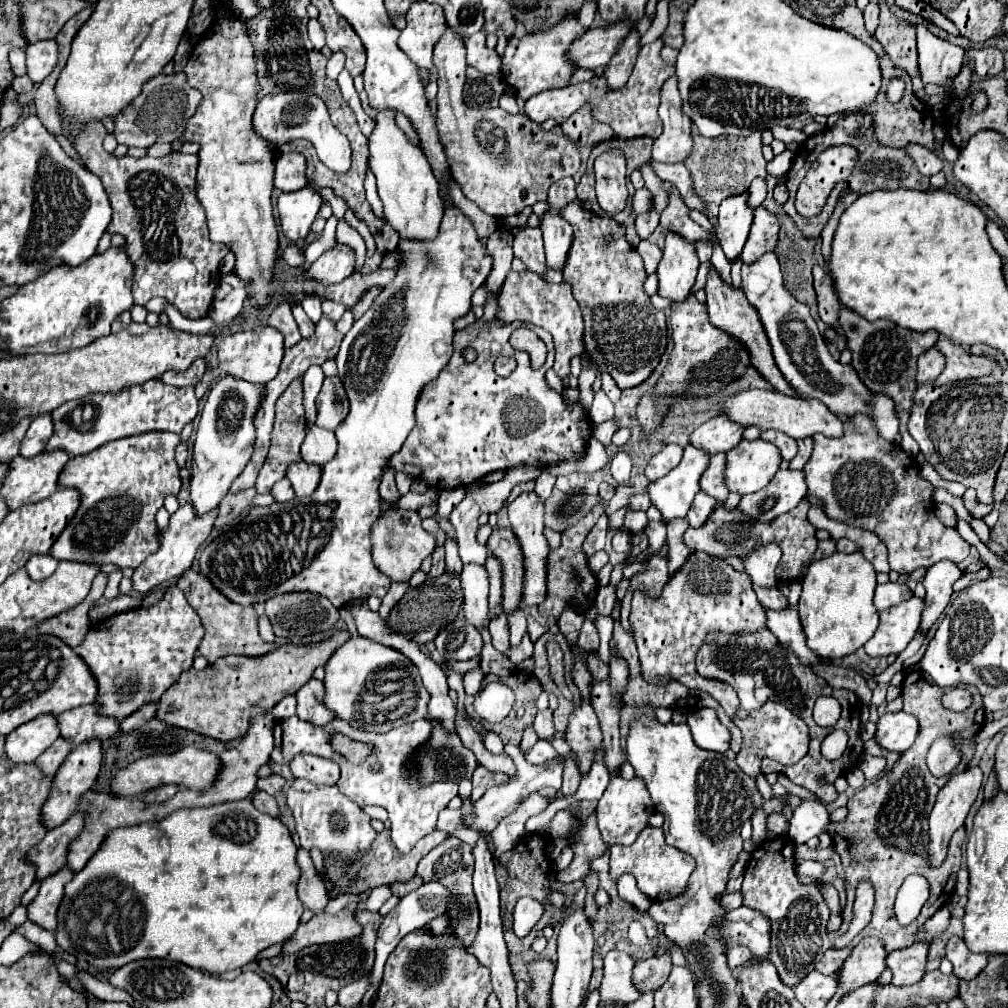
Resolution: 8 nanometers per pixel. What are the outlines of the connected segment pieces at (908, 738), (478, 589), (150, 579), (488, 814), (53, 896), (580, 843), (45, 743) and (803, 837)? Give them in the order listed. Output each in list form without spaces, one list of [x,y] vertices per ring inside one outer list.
[[[904,710],[898,712],[886,712],[878,720],[876,728],[876,742],[892,752],[904,752],[914,744],[918,736],[918,718],[910,716]]]
[[[468,564],[460,572],[464,592],[464,616],[482,632],[484,640],[490,640],[488,632],[488,574],[484,566]]]
[[[186,502],[184,506],[180,506],[172,516],[170,516],[170,526],[164,534],[160,534],[160,550],[152,556],[148,556],[136,570],[132,576],[134,582],[134,590],[140,594],[148,594],[152,590],[156,590],[156,586],[174,580],[178,576],[182,576],[182,572],[186,572],[192,566],[192,560],[196,556],[196,550],[200,548],[200,544],[210,536],[214,522],[218,518],[218,508],[214,508],[214,512],[208,512],[206,516],[194,516],[194,506],[190,502]]]
[[[506,745],[505,753],[512,756],[514,764],[516,764],[516,774],[508,780],[508,782],[502,782],[502,784],[496,784],[492,788],[488,788],[484,792],[484,796],[474,804],[474,814],[472,816],[462,816],[466,826],[474,828],[474,830],[484,830],[484,832],[492,832],[498,822],[502,818],[506,818],[510,812],[514,812],[514,808],[518,808],[518,804],[522,804],[522,800],[526,800],[526,796],[530,796],[532,792],[538,792],[540,788],[560,788],[562,786],[562,764],[566,764],[568,756],[560,756],[558,760],[554,760],[554,764],[530,764],[522,758],[520,750],[514,745]]]
[[[66,864],[58,876],[50,876],[50,880],[42,880],[38,896],[28,906],[28,920],[40,924],[46,930],[56,930],[58,924],[58,906],[64,896],[64,886],[74,878],[74,870]]]
[[[592,812],[586,820],[580,820],[578,823],[579,830],[574,836],[571,846],[574,850],[574,860],[566,870],[558,872],[556,878],[560,882],[574,882],[574,880],[584,878],[592,860],[606,850],[606,844],[596,826],[596,812]]]
[[[38,716],[6,736],[6,754],[12,762],[34,762],[58,738],[58,716]]]
[[[802,800],[802,804],[792,814],[788,836],[796,844],[804,844],[810,838],[828,832],[830,824],[830,812],[820,800]]]

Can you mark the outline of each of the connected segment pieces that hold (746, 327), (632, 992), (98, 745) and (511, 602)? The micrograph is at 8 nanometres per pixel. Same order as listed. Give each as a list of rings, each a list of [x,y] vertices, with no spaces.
[[[712,266],[710,272],[708,272],[708,280],[706,280],[706,308],[708,308],[708,314],[710,314],[710,322],[722,330],[726,330],[728,334],[736,336],[738,340],[742,340],[746,344],[746,348],[750,350],[750,356],[752,356],[752,366],[758,368],[758,372],[762,376],[766,376],[766,380],[782,394],[788,394],[788,396],[796,396],[796,392],[790,388],[790,384],[786,384],[782,372],[778,370],[776,362],[774,362],[774,356],[772,356],[772,348],[770,348],[770,342],[766,340],[766,332],[762,328],[762,322],[760,322],[760,316],[758,312],[754,312],[754,306],[746,300],[744,292],[732,284],[726,284],[722,278],[718,278],[716,274],[716,268]]]
[[[612,950],[604,956],[604,978],[600,984],[602,1002],[634,1002],[642,992],[632,982],[634,960],[626,952]]]
[[[90,740],[86,744],[80,744],[78,748],[74,748],[68,754],[68,758],[62,762],[62,766],[56,772],[50,800],[42,808],[42,818],[44,818],[48,828],[60,826],[62,822],[66,822],[78,810],[78,804],[80,804],[82,796],[88,790],[92,790],[92,786],[94,786],[94,782],[100,774],[100,766],[102,766],[102,740]]]
[[[496,526],[488,540],[488,550],[496,556],[502,566],[502,610],[510,616],[522,606],[522,588],[524,588],[524,562],[522,546],[512,534],[512,528]]]

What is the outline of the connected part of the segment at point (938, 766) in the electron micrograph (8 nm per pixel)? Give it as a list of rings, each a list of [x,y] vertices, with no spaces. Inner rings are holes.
[[[940,738],[930,746],[928,752],[928,768],[934,776],[948,776],[960,762],[962,752],[954,748],[950,738]]]

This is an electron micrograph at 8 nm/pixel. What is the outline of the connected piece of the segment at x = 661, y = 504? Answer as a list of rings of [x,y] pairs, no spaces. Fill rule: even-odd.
[[[688,444],[684,448],[682,462],[664,478],[652,482],[648,486],[648,494],[652,498],[652,504],[662,512],[664,522],[686,516],[698,488],[698,478],[702,472],[706,472],[706,464],[710,462],[710,456],[702,452],[702,448],[694,448]]]

